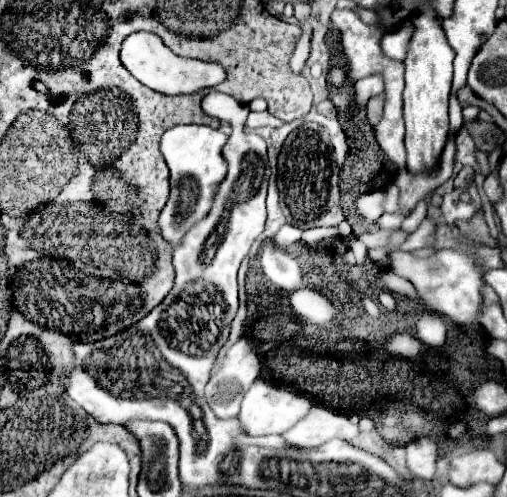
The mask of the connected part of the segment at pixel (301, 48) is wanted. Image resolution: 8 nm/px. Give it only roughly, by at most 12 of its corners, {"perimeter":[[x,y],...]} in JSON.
{"perimeter":[[302,22],[300,42],[296,44],[290,68],[302,72],[304,62],[310,54],[312,30]]}

